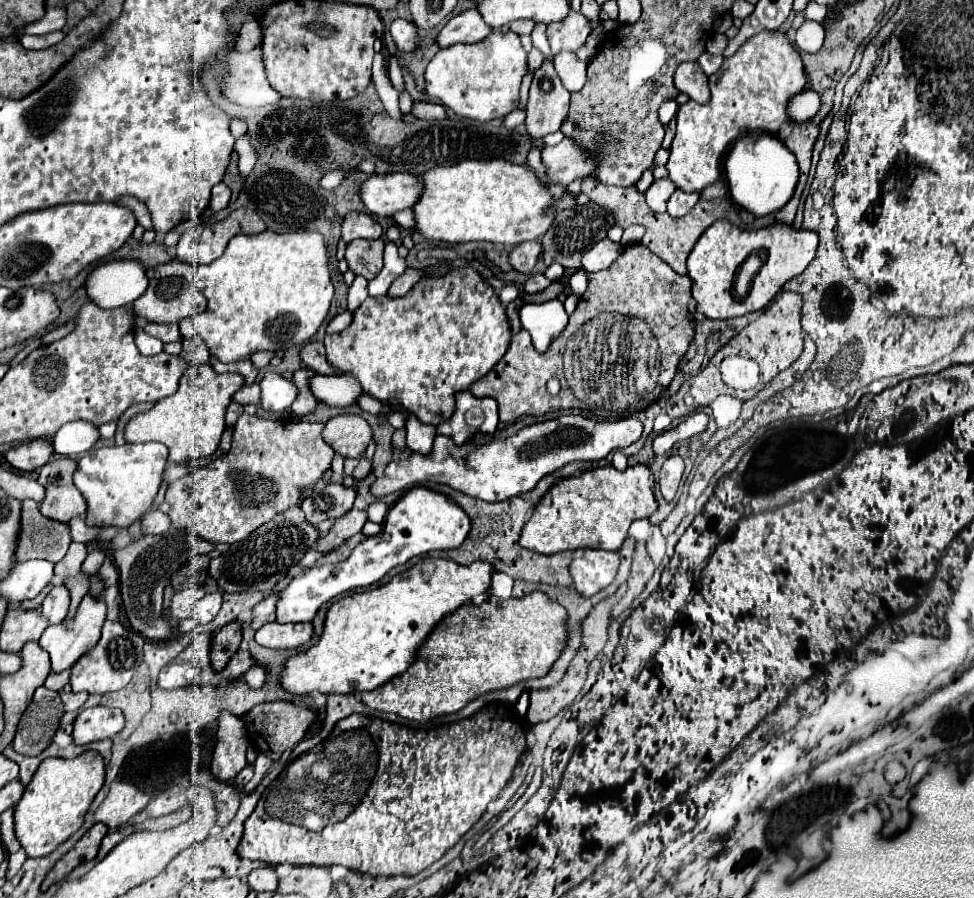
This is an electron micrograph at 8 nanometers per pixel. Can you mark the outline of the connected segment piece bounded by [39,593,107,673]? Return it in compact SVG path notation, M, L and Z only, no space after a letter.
M87 593L83 597L83 601L79 603L73 619L65 619L65 621L61 621L57 625L49 625L45 629L39 643L51 655L51 673L63 673L63 671L71 669L81 655L85 655L87 651L91 651L97 645L97 641L101 637L101 627L105 623L105 611L107 611L105 601L91 597L91 593Z

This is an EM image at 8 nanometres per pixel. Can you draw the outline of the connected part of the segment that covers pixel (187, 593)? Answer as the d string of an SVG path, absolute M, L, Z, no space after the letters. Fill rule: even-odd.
M191 585L183 591L177 591L171 599L171 615L173 619L187 619L193 617L193 605L197 599L205 595L203 586Z

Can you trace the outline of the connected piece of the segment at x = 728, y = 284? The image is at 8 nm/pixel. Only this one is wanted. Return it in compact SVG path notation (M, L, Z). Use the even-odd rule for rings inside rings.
M725 219L715 221L707 233L699 237L687 259L687 275L693 281L691 293L697 301L697 311L709 319L731 319L765 309L789 279L801 275L807 269L815 257L815 251L817 233L809 229L793 229L791 225L787 227L783 223L773 223L757 231L741 231L737 225L731 225ZM757 251L765 251L763 267L753 277L749 293L743 299L737 299L733 291L737 271L741 263Z

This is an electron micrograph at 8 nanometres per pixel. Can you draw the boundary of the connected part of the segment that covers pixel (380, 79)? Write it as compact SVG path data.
M375 53L375 59L373 59L373 85L375 85L375 91L377 95L381 97L387 113L395 119L401 119L401 111L399 111L399 95L389 79L389 71L387 71L387 63L385 63L385 57L383 53Z

